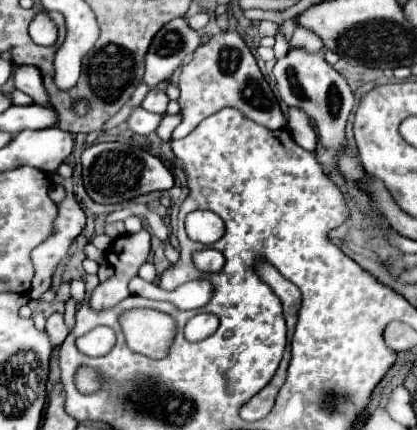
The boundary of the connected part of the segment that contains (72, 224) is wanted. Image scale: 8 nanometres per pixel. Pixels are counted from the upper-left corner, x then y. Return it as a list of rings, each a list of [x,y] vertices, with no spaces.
[[[67,196],[57,206],[57,220],[53,226],[53,234],[31,252],[35,264],[35,278],[29,296],[39,298],[49,286],[55,266],[67,256],[71,242],[81,234],[85,226],[85,212],[81,210],[75,196]]]

